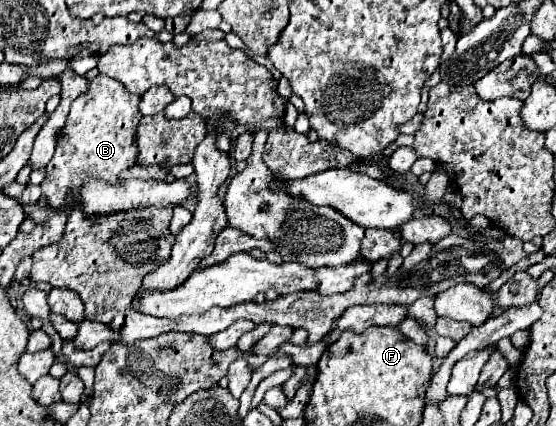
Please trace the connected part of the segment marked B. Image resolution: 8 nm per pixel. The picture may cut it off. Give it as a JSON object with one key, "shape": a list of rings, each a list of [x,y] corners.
{"shape":[[[97,75],[95,79],[89,81],[87,93],[83,93],[79,99],[73,101],[69,119],[57,135],[55,155],[49,161],[49,165],[45,167],[47,177],[41,183],[41,191],[47,197],[49,205],[61,207],[61,203],[65,203],[65,199],[69,199],[69,195],[77,195],[81,183],[85,183],[85,179],[89,179],[89,177],[103,177],[109,183],[117,183],[119,173],[137,163],[137,139],[135,139],[135,135],[137,135],[137,125],[143,117],[139,113],[139,101],[141,101],[141,97],[125,91],[125,87],[121,87],[115,79],[109,79],[105,75]]]}

